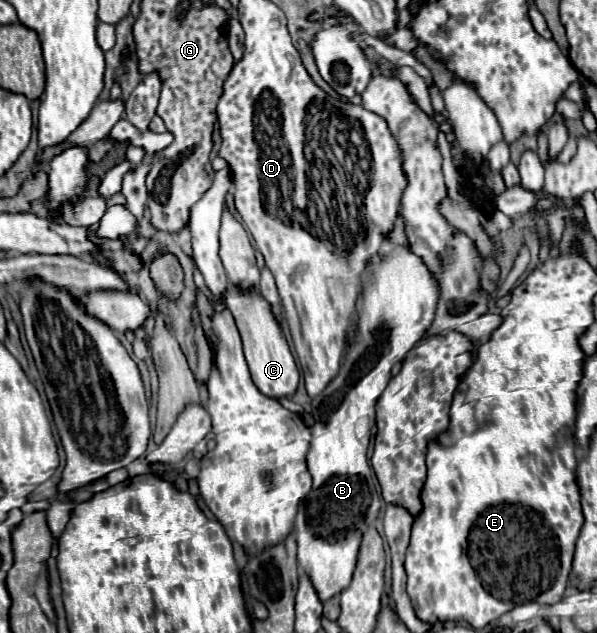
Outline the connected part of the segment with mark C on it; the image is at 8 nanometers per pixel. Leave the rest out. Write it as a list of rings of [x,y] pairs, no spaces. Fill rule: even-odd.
[[[229,288],[225,292],[225,298],[227,298],[225,300],[227,308],[233,312],[233,316],[237,320],[237,328],[239,328],[241,340],[243,340],[245,358],[247,358],[249,372],[251,372],[255,386],[259,388],[261,394],[265,394],[273,400],[291,398],[299,386],[299,370],[295,366],[295,360],[291,356],[291,350],[289,350],[285,338],[281,334],[281,326],[277,324],[277,320],[273,318],[273,314],[269,310],[269,304],[265,302],[265,298],[257,290]]]

